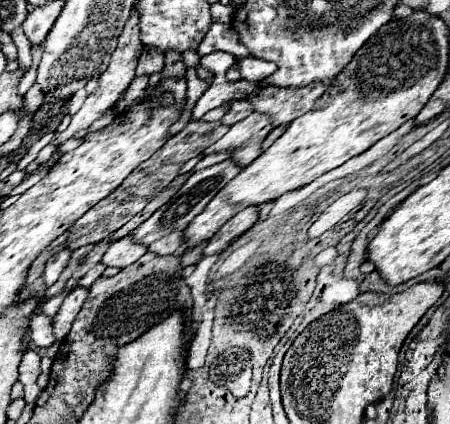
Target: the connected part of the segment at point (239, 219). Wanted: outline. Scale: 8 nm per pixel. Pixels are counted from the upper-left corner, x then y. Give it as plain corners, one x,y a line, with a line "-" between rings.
248,206
246,210
238,212
236,216
232,216
220,230
218,234
206,244
204,248
204,256
210,254
222,254
238,236
242,236
244,232
248,232
254,222
258,220
258,208
256,206

